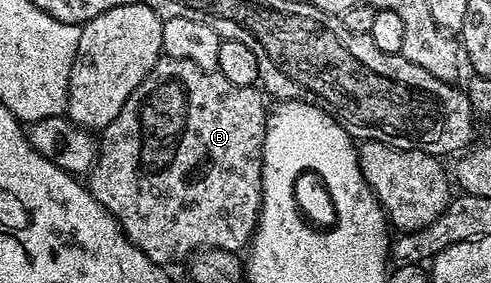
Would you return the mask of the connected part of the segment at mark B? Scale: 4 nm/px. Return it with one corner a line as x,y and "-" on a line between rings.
164,55
153,66
153,70
149,70
141,86
137,86
137,90
129,94
125,106
121,106
121,114
113,118
109,127
102,129
101,139
98,141
99,155
86,177
86,187
91,189
92,198
102,206
107,215
115,217
115,221
127,235
127,241
142,250
154,264
167,266
170,260
186,261
192,252
197,252
200,248
220,248
238,253
250,245
255,226
259,223
259,206
263,189
261,186
263,147
269,115
268,105
263,105
262,95
264,96
264,93
255,86
249,88
233,86
233,82
229,82
229,78
225,78
217,70
202,68
188,60

